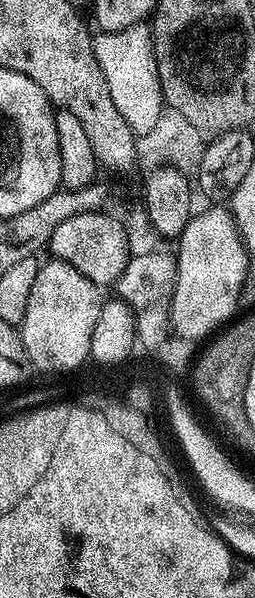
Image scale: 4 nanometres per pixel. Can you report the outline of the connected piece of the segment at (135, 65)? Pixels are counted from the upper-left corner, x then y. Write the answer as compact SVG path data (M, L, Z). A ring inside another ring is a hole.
M147 22L135 23L121 31L106 31L97 34L92 48L102 65L106 85L110 85L110 97L118 105L118 113L126 117L130 129L137 136L150 133L158 121L160 112L165 110L164 94L158 77L158 60L152 44L152 29Z

